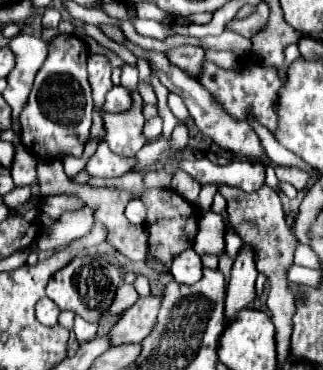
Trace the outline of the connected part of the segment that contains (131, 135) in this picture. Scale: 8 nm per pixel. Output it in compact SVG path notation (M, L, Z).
M133 92L135 98L135 108L131 108L131 112L123 112L123 114L111 114L105 112L103 108L99 110L101 118L103 118L103 126L105 126L105 140L111 148L111 152L115 154L137 154L143 146L145 146L145 138L143 138L143 100L137 92Z

